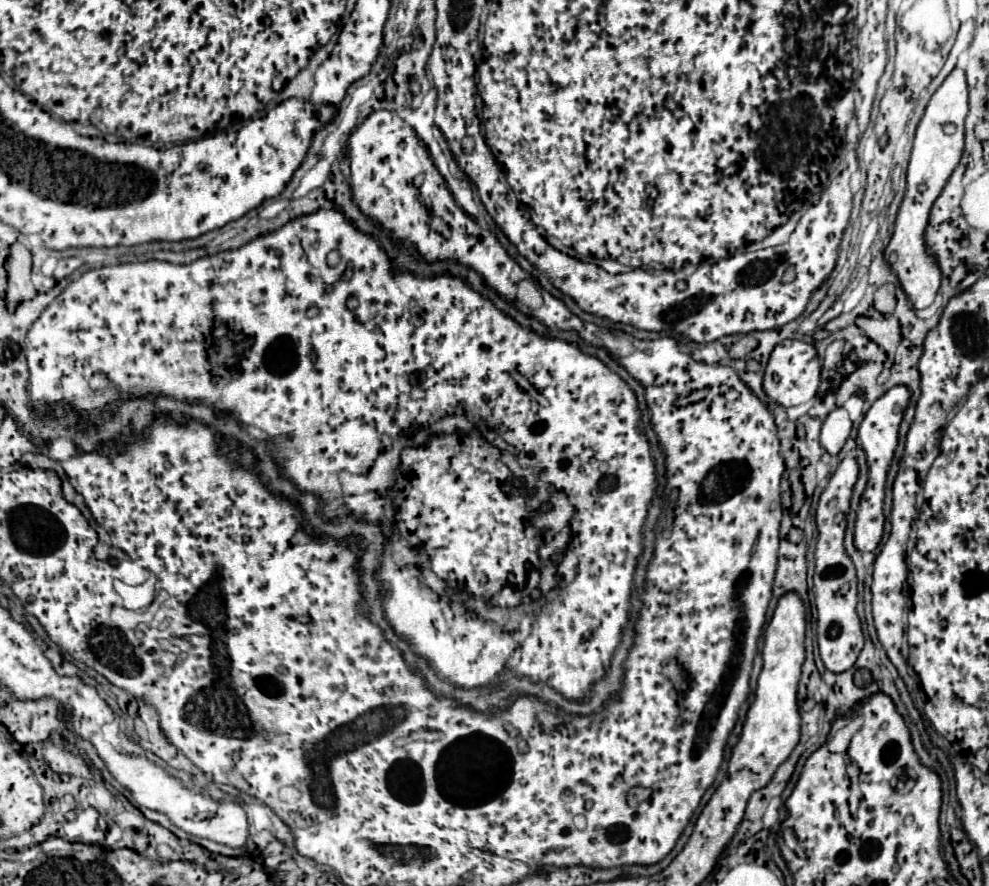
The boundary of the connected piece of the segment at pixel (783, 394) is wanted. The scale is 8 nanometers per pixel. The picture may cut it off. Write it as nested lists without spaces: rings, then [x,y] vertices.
[[[791,338],[775,346],[775,350],[771,352],[769,364],[765,368],[765,378],[763,378],[763,388],[769,398],[773,398],[783,408],[799,406],[817,394],[819,382],[821,382],[821,360],[813,344],[799,338]]]

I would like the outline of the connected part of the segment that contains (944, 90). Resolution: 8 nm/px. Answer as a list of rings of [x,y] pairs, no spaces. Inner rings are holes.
[[[955,68],[939,90],[931,96],[927,110],[917,126],[915,142],[911,150],[909,170],[907,170],[907,192],[901,202],[895,230],[891,242],[885,250],[885,260],[889,260],[891,270],[897,274],[909,302],[913,308],[927,308],[933,304],[939,286],[941,286],[941,270],[937,266],[937,258],[927,250],[925,230],[929,224],[929,214],[933,202],[939,198],[945,188],[949,176],[957,168],[963,154],[963,124],[967,116],[967,82],[965,72]]]

